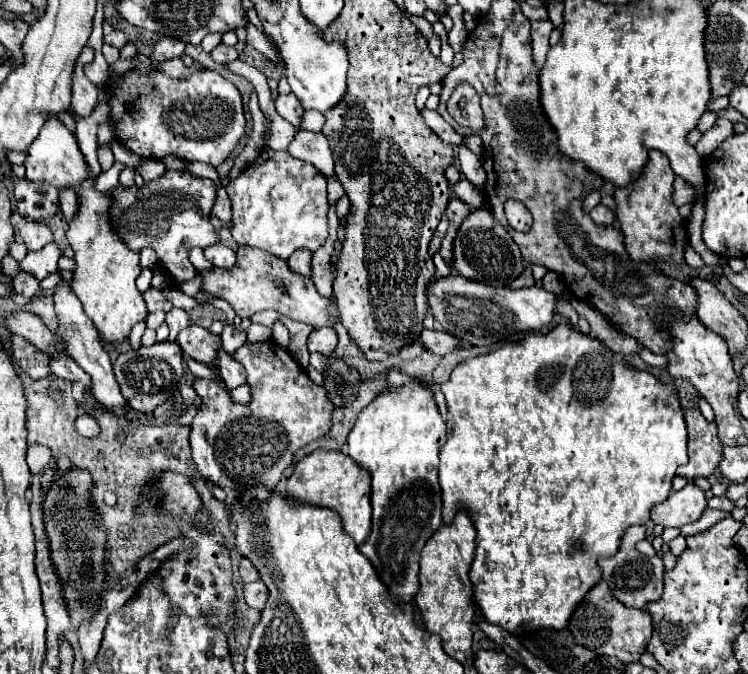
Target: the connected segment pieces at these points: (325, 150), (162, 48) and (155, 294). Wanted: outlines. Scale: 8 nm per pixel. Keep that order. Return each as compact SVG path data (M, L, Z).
M304 129L296 131L294 141L288 147L288 153L306 163L312 163L326 177L336 175L332 149L330 149L324 133L314 133L314 131L304 131Z
M162 37L158 43L154 43L152 51L150 51L150 59L152 61L168 61L174 57L180 57L184 53L186 43L182 43L182 39L176 37Z
M150 287L150 289L145 291L142 296L147 304L149 312L156 310L168 312L172 309L172 303L164 297L164 293L161 289L154 289L154 287Z

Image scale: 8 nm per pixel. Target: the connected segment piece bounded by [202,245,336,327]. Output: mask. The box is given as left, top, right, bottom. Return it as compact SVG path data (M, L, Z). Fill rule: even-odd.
M240 245L236 253L238 261L232 269L212 269L208 273L202 273L204 277L204 291L226 299L236 315L240 317L252 317L256 311L274 309L282 313L288 319L310 323L312 327L326 327L330 325L330 319L336 317L336 307L332 299L324 299L310 277L304 277L300 273L294 273L286 259L280 259L276 255L270 255L264 249Z

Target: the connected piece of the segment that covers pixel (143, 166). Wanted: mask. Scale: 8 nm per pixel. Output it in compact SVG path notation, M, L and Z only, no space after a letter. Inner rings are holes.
M144 159L138 167L138 173L142 175L142 179L148 183L148 181L154 181L158 179L158 175L162 175L166 171L164 163L162 161L156 161L156 159Z

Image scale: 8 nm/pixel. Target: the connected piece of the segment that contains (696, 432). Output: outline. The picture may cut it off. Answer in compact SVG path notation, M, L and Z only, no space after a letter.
M684 409L684 419L688 425L690 461L678 467L678 475L686 479L708 477L722 461L722 449L724 449L724 445L716 435L716 423L706 421L700 409Z

